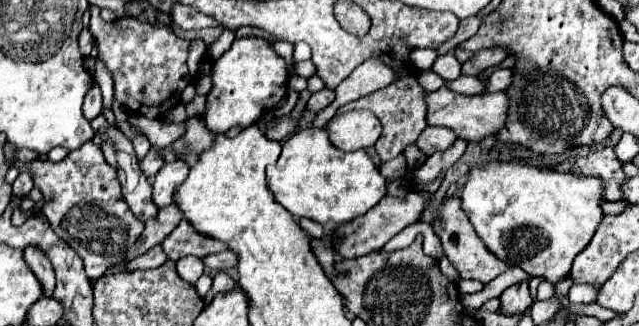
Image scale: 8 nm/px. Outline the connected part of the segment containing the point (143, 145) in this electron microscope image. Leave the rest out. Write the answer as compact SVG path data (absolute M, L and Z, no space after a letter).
M141 133L141 135L137 135L137 137L133 137L133 139L131 139L131 143L133 143L133 149L135 149L135 153L137 153L137 159L143 159L143 157L147 155L149 147L151 147L149 139L147 139L143 133Z

